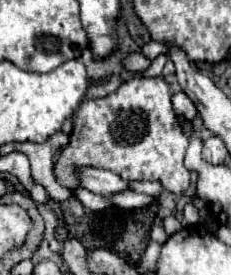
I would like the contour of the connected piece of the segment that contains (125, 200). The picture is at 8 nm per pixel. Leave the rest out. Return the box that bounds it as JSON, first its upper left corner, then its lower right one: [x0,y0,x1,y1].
[109,192,157,210]

